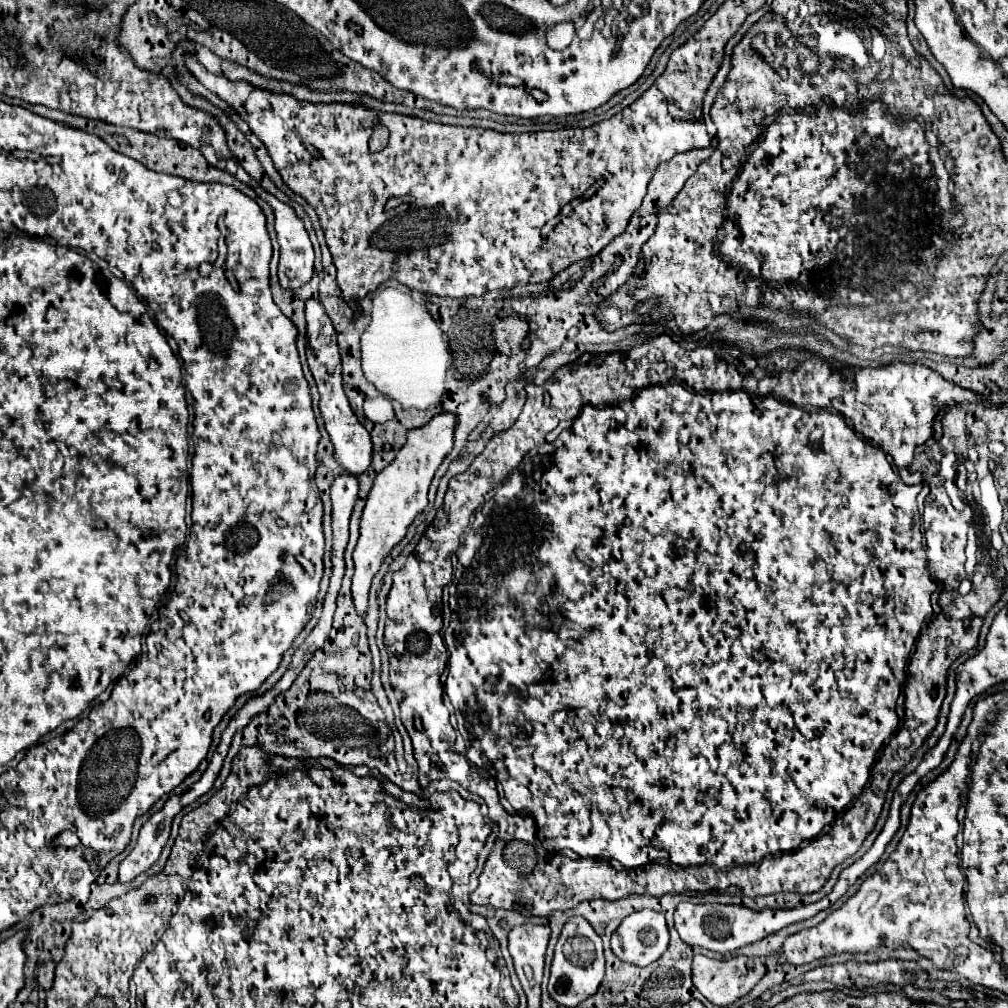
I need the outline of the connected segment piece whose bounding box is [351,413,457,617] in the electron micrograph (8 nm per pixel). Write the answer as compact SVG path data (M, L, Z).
M451 413L435 415L427 425L411 429L407 433L407 443L399 449L395 461L385 467L377 477L369 491L363 515L361 515L361 535L357 547L353 551L355 575L353 575L353 603L359 617L367 613L367 593L371 587L371 579L377 575L381 563L391 553L395 545L403 541L407 535L407 527L415 521L415 517L427 507L427 491L431 479L443 459L453 449L453 433L457 419Z

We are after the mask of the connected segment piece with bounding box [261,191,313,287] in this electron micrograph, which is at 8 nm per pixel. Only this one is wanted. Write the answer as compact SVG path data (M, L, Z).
M265 191L261 199L275 211L275 229L281 245L279 283L281 287L303 287L313 277L313 247L305 225L291 205L281 203L271 193Z

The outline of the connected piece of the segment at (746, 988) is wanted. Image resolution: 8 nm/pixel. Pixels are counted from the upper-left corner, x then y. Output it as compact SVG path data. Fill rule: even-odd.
M695 955L691 963L691 977L693 985L699 989L703 997L707 997L713 1005L731 1005L743 995L747 995L765 975L765 965L759 961L759 957L733 957L733 959L711 959L705 955Z

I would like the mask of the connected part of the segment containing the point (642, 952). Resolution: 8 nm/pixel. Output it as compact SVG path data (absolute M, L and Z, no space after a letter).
M637 911L623 919L611 937L613 953L637 967L647 967L657 961L669 945L665 917L657 911Z

